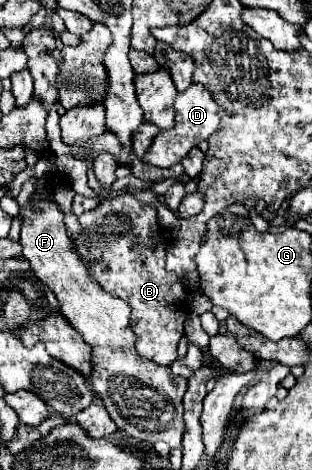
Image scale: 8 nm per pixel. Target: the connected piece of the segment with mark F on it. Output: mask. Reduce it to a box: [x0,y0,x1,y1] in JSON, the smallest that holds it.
[22,179,188,447]

